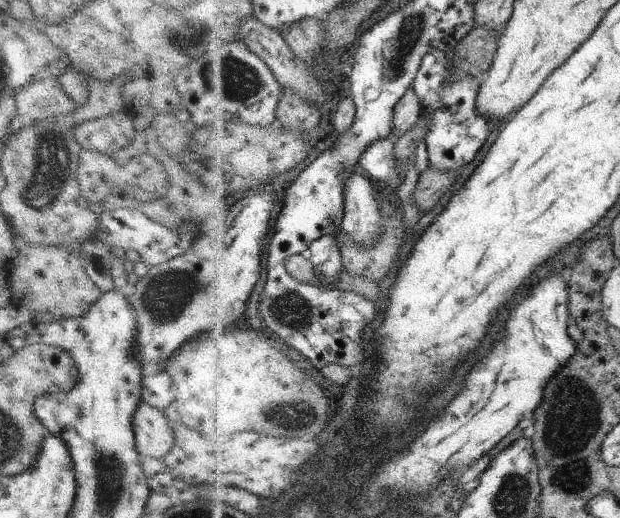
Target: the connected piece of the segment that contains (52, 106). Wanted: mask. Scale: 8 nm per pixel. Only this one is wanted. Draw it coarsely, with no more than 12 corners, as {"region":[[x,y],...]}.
{"region":[[59,78],[29,83],[16,95],[24,120],[42,122],[77,109]]}

